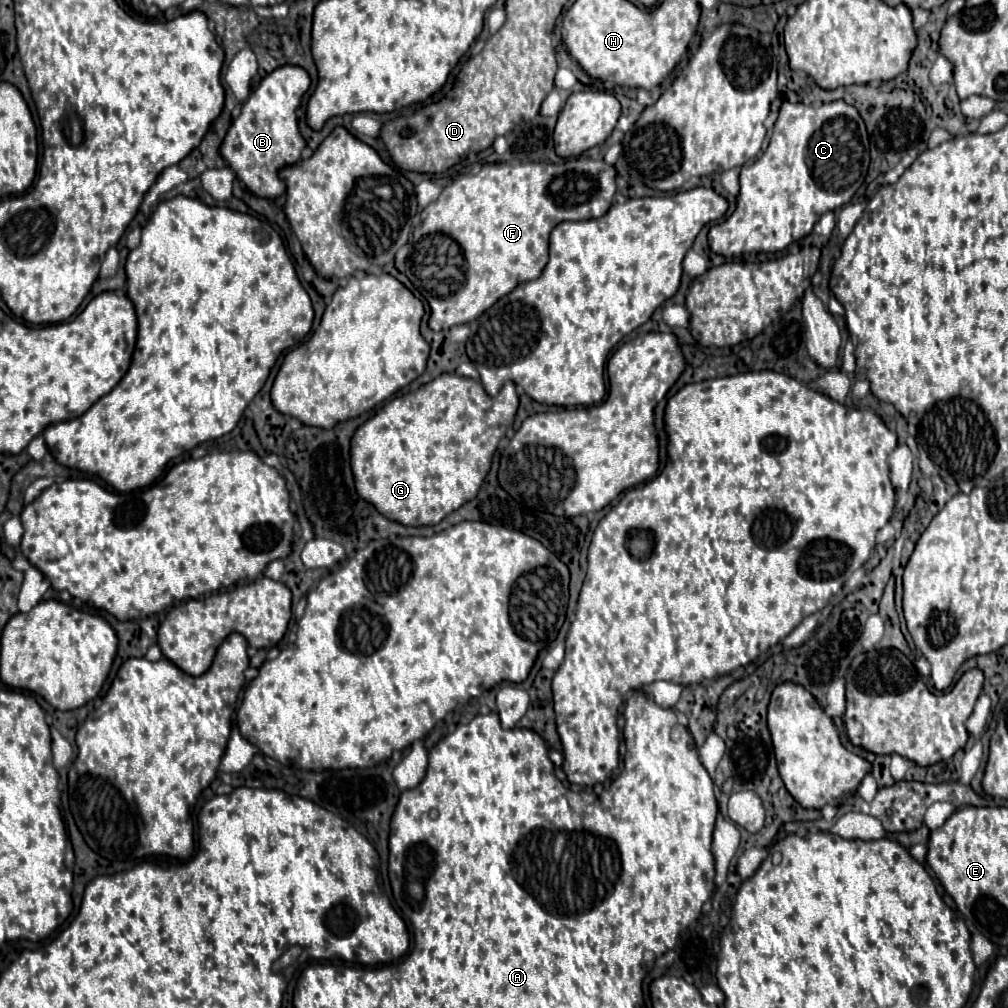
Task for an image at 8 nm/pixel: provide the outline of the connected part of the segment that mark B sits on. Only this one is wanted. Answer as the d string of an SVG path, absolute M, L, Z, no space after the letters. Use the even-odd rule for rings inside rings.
M282 66L270 72L242 104L240 116L232 122L222 142L220 152L230 162L230 168L246 184L246 188L260 198L278 198L286 194L286 184L278 172L300 162L306 142L298 130L296 110L308 88L310 76L298 66Z

